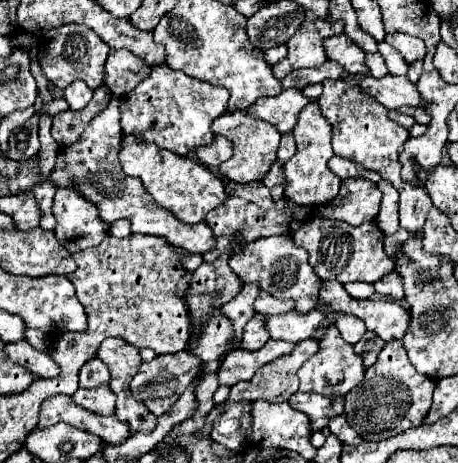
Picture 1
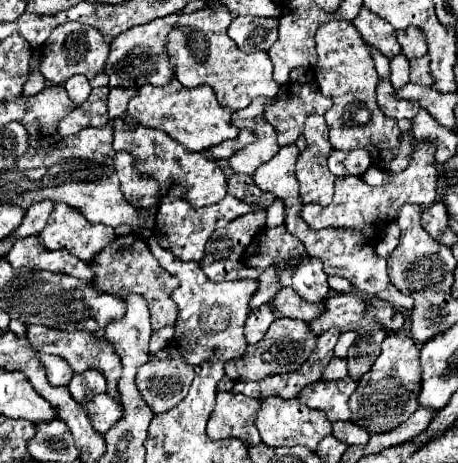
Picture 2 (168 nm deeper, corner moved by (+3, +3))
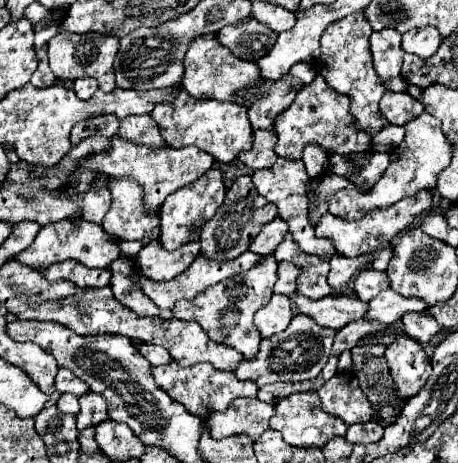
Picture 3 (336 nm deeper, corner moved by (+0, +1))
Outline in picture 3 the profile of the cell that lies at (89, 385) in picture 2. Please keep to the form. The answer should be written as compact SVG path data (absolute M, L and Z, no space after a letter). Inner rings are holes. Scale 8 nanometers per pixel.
M86 393L80 397L80 413L78 413L78 431L84 431L86 427L96 427L98 423L106 421L106 401L98 393Z

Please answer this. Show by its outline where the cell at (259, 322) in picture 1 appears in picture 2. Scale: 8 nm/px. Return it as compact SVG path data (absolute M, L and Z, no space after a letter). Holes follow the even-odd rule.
M269 303L255 309L253 313L249 313L249 317L245 321L245 339L247 339L247 343L249 345L259 343L265 337L265 333L269 329L269 325L273 323L273 319L275 319L275 315L273 315L273 307Z

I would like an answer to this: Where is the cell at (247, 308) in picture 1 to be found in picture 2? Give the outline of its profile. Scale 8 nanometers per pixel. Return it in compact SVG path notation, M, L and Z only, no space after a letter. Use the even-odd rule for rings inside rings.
M267 267L267 269L259 275L259 289L255 291L255 297L251 297L251 309L257 309L257 307L269 303L279 289L281 289L281 285L279 285L279 281L277 281L275 267Z

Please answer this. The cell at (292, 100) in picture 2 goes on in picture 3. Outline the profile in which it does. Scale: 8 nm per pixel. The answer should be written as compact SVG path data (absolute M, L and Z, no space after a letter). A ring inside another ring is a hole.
M316 75L310 85L298 91L294 103L274 119L274 129L278 133L276 155L286 159L300 159L302 149L310 143L318 143L328 155L364 153L372 147L372 135L366 135L364 131L358 131L358 127L354 127L354 117L350 115L350 99L334 91L322 79L322 75Z

